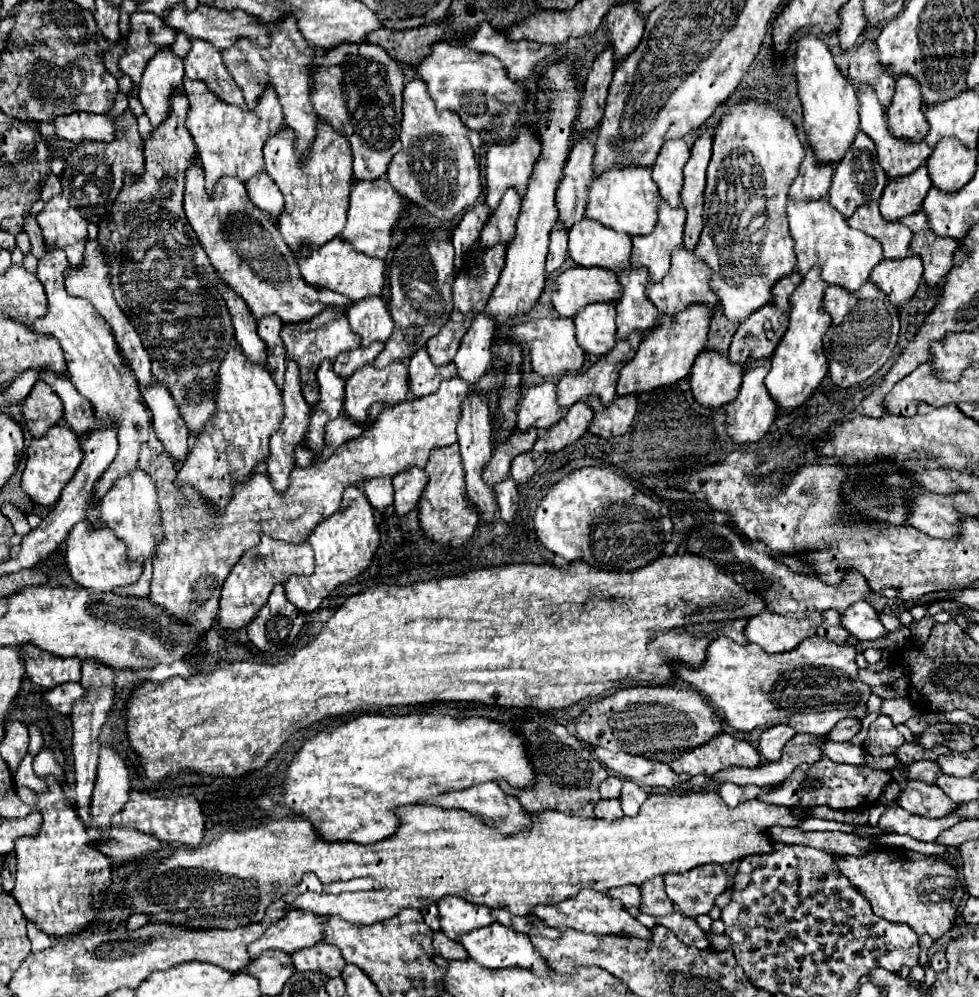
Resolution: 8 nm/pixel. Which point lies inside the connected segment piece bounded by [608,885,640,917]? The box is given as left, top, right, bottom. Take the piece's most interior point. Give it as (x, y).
(630, 896)

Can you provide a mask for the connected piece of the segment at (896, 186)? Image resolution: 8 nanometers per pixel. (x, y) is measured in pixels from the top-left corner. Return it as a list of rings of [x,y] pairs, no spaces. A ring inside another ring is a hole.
[[[926,163],[912,171],[912,175],[904,175],[904,179],[890,179],[878,201],[880,213],[884,219],[900,219],[918,211],[930,187],[932,181],[928,179]]]

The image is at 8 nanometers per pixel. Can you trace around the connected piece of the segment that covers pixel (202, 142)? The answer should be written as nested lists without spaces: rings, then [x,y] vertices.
[[[184,77],[184,91],[190,101],[186,127],[194,143],[198,145],[198,157],[206,171],[208,191],[212,191],[214,183],[222,175],[234,175],[244,183],[250,177],[258,175],[258,171],[264,167],[264,157],[262,157],[264,139],[268,139],[272,133],[276,133],[282,127],[282,107],[272,87],[268,85],[266,91],[262,91],[252,111],[224,103],[222,99],[216,99],[216,95],[208,91],[208,85],[196,79]]]

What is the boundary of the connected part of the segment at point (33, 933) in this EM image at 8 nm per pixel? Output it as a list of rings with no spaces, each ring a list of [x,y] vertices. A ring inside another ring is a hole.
[[[28,921],[28,937],[32,941],[32,953],[44,951],[46,947],[52,945],[52,937],[48,937],[44,931],[40,931],[38,927],[34,927],[30,921]]]

